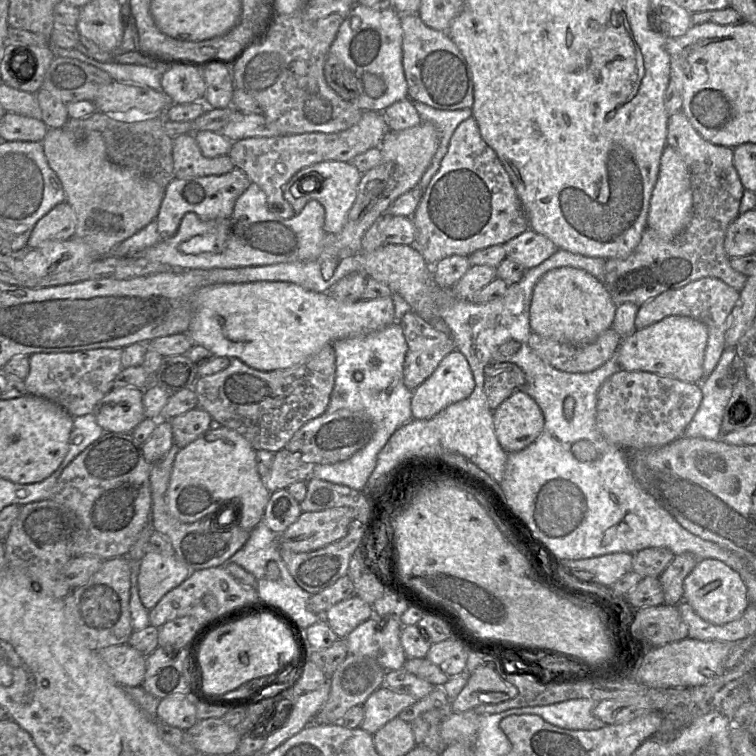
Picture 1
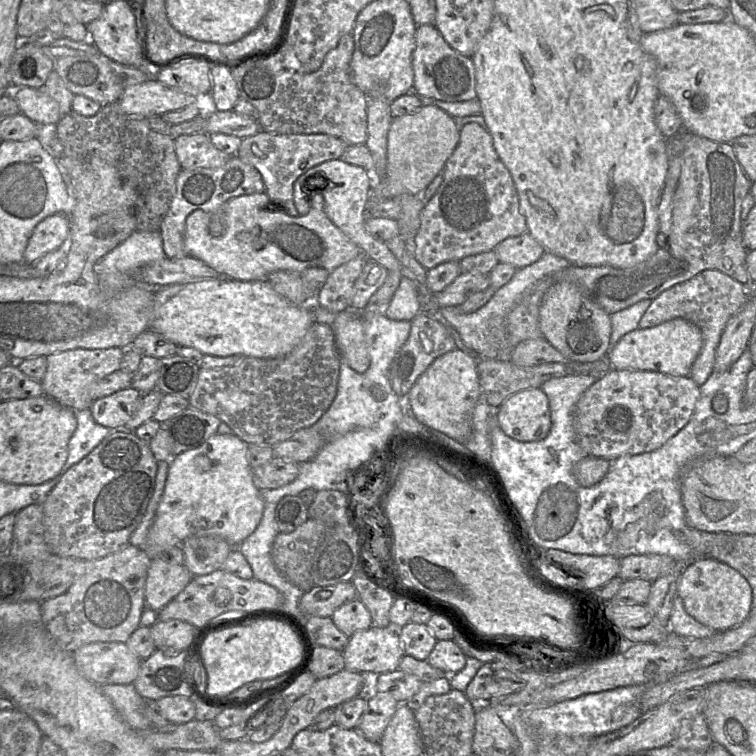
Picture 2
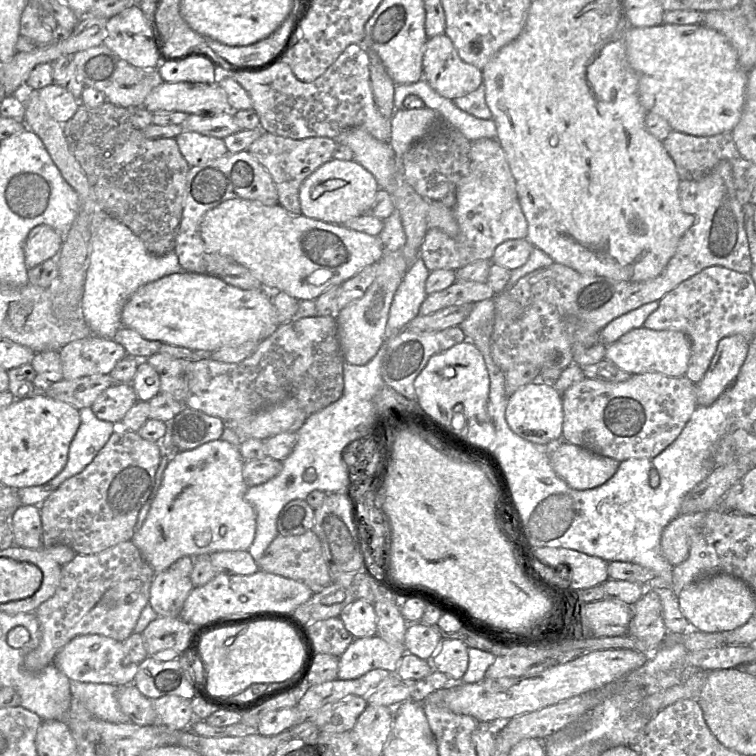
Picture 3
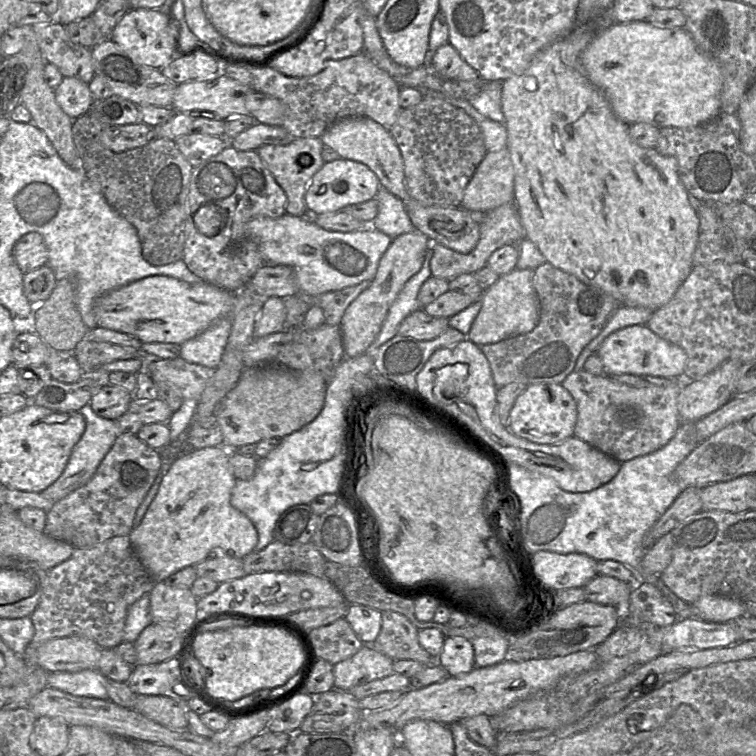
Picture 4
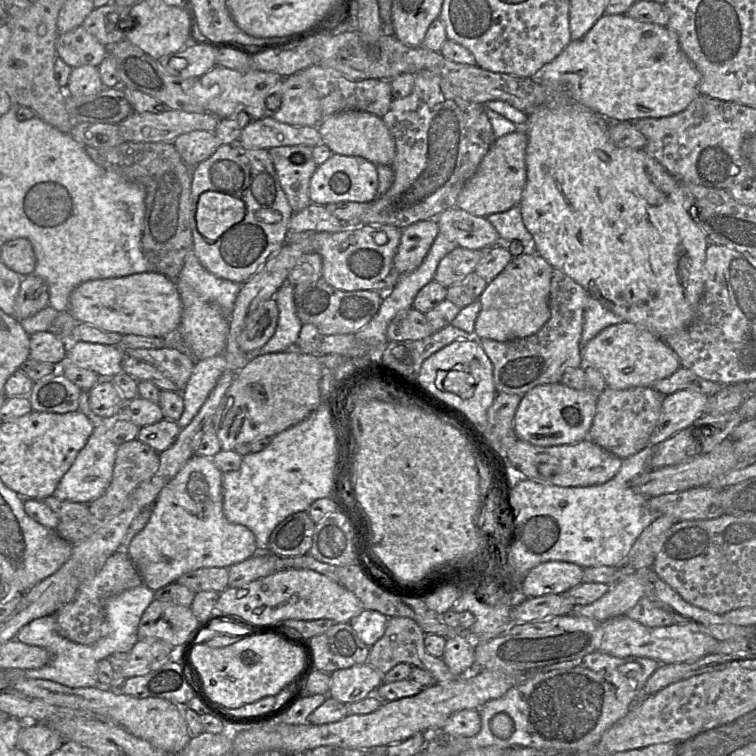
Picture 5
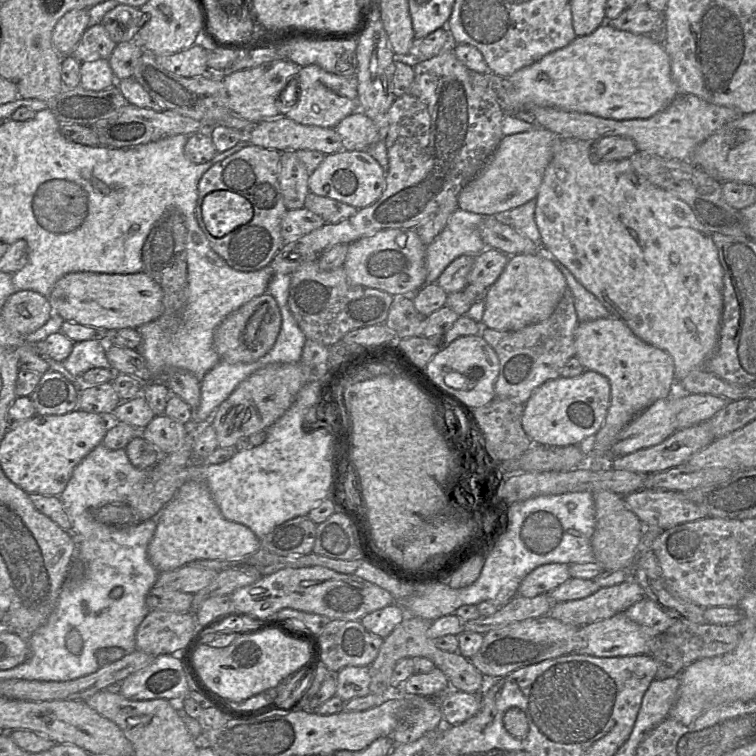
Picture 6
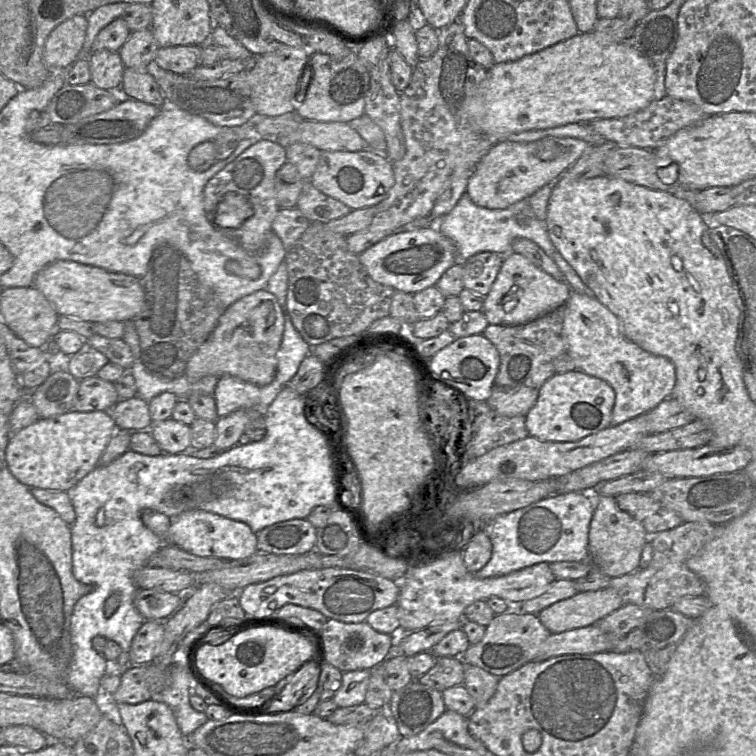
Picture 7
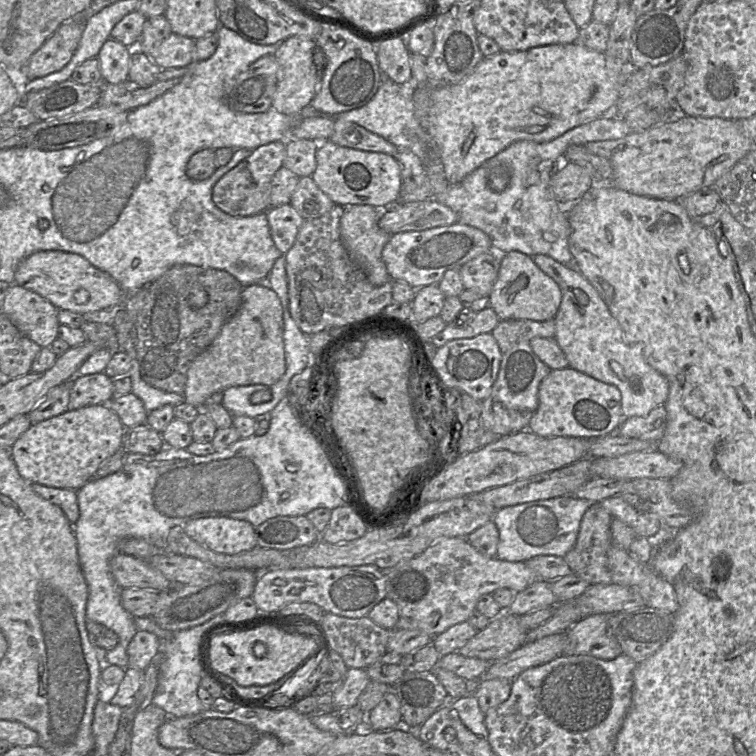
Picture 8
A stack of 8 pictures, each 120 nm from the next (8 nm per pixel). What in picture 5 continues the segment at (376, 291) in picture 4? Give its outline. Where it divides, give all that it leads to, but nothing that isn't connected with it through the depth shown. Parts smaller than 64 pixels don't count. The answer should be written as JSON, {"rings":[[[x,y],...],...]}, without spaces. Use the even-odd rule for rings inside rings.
{"rings":[[[435,218],[402,229],[393,260],[393,268],[399,276],[412,272],[421,265],[438,235],[439,227]]]}

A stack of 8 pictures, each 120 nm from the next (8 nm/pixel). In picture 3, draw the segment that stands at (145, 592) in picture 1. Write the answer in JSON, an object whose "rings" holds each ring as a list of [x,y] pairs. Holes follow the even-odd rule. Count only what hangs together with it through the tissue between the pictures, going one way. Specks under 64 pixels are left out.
{"rings":[[[171,569],[158,572],[151,583],[149,604],[158,617],[179,618],[193,588],[189,576],[179,575]]]}

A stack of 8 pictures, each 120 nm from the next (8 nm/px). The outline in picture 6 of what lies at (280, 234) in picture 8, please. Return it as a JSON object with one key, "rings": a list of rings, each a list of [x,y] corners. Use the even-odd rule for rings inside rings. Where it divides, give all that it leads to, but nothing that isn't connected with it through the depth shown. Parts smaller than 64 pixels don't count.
{"rings":[[[305,207],[287,210],[281,222],[283,243],[292,242],[322,227],[324,224],[325,221],[319,215]]]}

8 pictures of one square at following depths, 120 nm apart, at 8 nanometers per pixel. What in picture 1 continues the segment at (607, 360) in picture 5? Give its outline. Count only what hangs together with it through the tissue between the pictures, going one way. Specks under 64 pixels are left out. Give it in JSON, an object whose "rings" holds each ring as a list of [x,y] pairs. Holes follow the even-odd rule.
{"rings":[[[668,316],[625,337],[618,347],[618,363],[625,371],[645,371],[700,384],[704,379],[703,360],[707,341],[708,328],[702,322],[685,316]]]}

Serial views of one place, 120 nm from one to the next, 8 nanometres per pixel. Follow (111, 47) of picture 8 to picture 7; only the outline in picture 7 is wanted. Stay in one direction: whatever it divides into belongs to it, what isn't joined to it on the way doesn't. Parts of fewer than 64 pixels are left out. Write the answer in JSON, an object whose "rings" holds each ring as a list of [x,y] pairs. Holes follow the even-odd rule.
{"rings":[[[102,49],[87,57],[90,64],[90,83],[101,89],[120,92],[125,67],[119,52]]]}

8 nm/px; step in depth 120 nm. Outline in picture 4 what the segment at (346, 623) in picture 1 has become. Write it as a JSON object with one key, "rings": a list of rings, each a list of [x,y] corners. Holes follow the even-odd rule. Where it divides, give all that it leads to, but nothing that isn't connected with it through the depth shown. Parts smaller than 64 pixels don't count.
{"rings":[[[350,604],[344,618],[363,644],[374,643],[381,629],[381,611],[364,605]]]}

